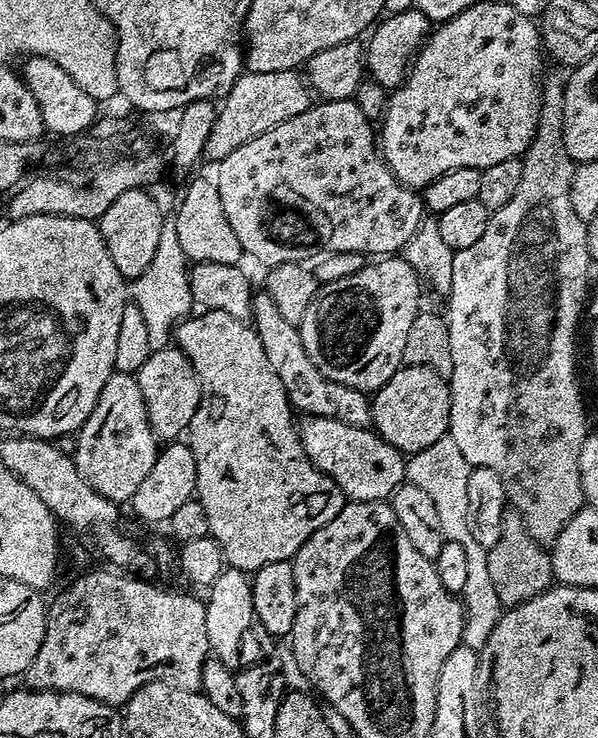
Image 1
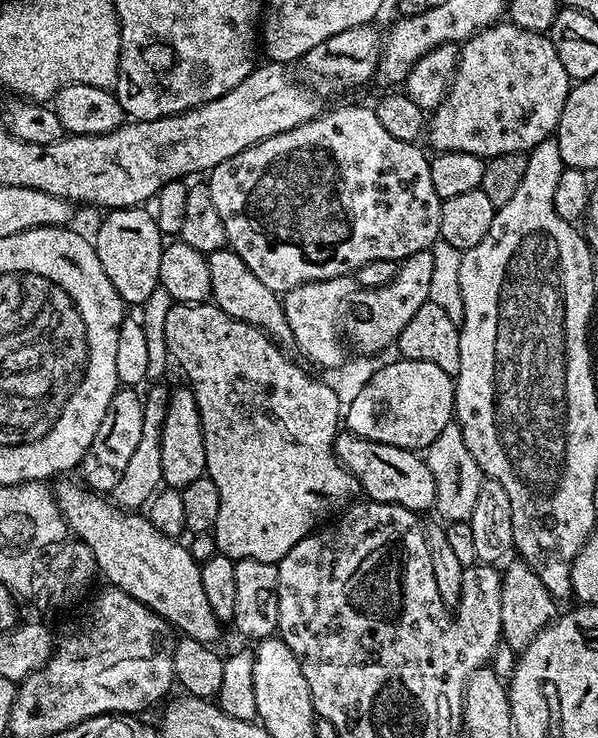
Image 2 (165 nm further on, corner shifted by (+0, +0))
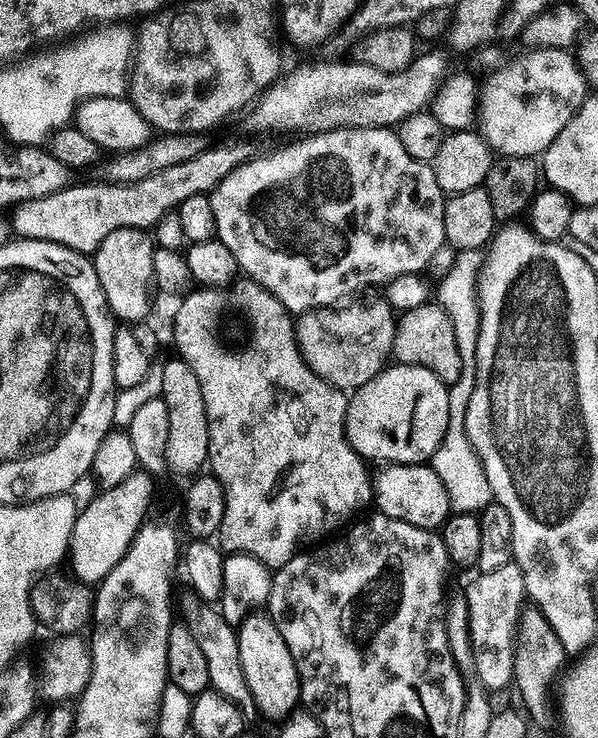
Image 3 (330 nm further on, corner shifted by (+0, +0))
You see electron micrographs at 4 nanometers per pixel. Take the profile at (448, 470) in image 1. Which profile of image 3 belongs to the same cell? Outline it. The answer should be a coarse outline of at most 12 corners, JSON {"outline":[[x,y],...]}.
{"outline":[[449,387],[450,418],[430,467],[452,512],[494,497],[466,434],[470,394]]}

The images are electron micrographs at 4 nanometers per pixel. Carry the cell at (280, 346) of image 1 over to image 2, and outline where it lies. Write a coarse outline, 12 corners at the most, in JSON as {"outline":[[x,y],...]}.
{"outline":[[231,247],[207,253],[211,303],[292,344],[281,297]]}

